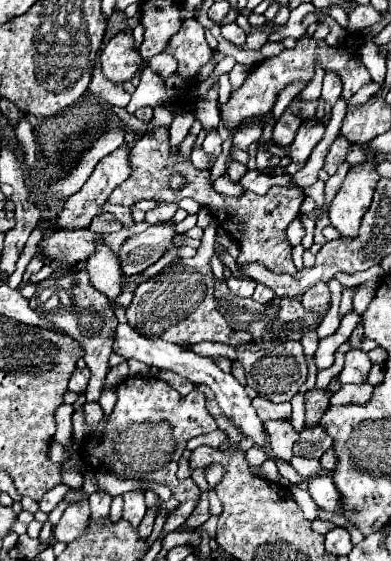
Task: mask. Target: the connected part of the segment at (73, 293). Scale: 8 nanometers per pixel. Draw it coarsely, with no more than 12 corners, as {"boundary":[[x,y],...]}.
{"boundary":[[87,271],[37,283],[31,309],[73,337],[97,401],[115,313]]}

